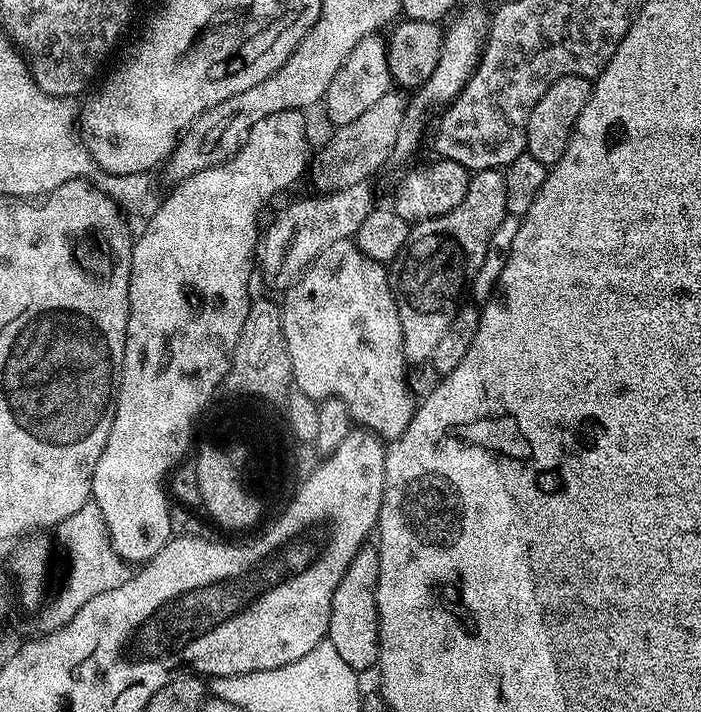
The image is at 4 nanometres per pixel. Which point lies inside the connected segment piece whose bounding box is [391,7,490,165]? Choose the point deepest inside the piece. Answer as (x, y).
(463, 44)

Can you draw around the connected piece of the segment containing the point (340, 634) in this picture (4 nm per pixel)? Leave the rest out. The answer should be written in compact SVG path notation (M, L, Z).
M369 542L354 556L354 562L342 574L338 590L334 590L334 602L330 602L330 622L326 639L338 650L338 655L346 661L346 666L358 674L367 668L375 669L380 659L380 615L376 591L378 590L378 562L380 549Z

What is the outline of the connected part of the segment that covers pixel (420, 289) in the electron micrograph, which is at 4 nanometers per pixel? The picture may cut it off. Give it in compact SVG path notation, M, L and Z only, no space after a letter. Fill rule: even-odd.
M487 168L481 172L471 173L466 198L441 216L429 220L422 220L411 225L406 242L402 250L387 265L388 285L398 310L398 322L402 322L402 342L404 343L404 358L409 365L427 365L432 359L438 341L448 336L450 322L454 322L456 309L461 307L460 295L465 295L472 279L478 274L482 262L486 258L486 250L490 246L490 238L494 238L494 230L504 217L506 210L506 182L503 171Z

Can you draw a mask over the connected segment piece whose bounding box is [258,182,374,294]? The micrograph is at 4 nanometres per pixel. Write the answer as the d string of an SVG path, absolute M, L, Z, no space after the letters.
M371 183L350 186L341 192L311 194L305 200L296 200L288 204L272 220L272 225L262 232L258 244L258 272L264 275L264 284L279 294L287 293L293 288L318 253L326 250L339 240L355 237L358 226L370 214L374 206Z

